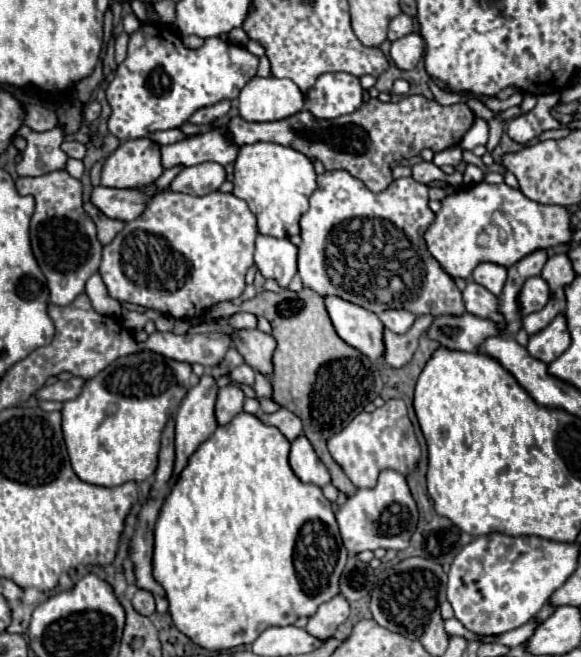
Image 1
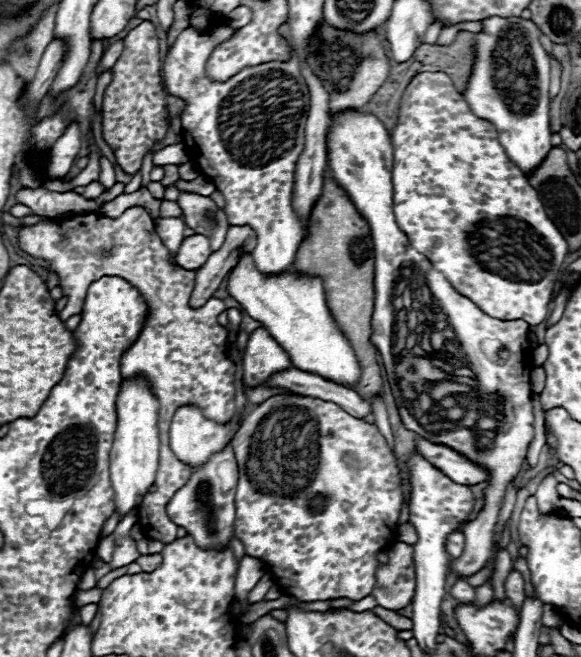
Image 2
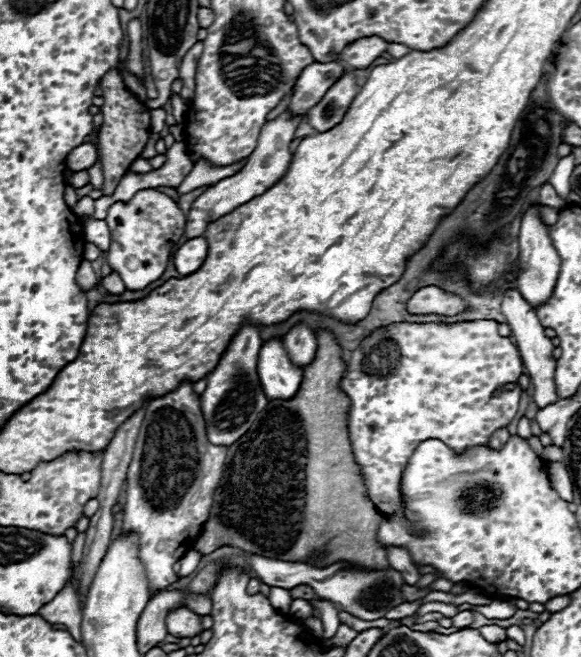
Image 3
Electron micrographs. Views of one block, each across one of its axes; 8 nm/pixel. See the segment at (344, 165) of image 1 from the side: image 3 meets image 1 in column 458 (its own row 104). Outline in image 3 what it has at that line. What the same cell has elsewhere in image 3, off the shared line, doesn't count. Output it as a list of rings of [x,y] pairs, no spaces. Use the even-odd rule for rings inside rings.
[[[110,70],[102,78],[100,88],[102,88],[102,96],[104,96],[104,104],[100,108],[102,114],[104,114],[104,124],[102,124],[100,134],[98,134],[100,162],[102,162],[102,172],[104,172],[102,192],[104,192],[104,196],[110,196],[110,194],[114,194],[114,188],[116,188],[118,180],[126,174],[130,164],[144,150],[144,144],[150,136],[150,114],[148,114],[148,108],[144,104],[140,104],[134,98],[134,94],[130,94],[126,90],[118,70]]]

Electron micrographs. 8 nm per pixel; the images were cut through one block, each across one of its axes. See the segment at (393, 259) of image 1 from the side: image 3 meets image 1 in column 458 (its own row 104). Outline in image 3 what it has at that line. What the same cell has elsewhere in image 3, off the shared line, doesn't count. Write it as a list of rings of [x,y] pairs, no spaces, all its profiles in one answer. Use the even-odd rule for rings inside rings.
[[[314,62],[306,66],[296,82],[290,110],[294,114],[306,114],[342,78],[344,70],[346,66],[342,62],[328,62],[328,64]]]

